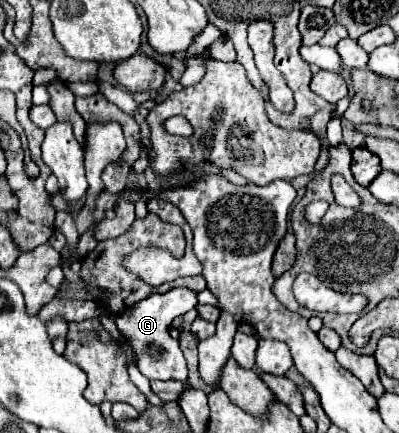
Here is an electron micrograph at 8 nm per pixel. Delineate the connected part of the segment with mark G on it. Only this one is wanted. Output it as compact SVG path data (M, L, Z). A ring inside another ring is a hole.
M172 288L164 294L150 294L146 300L140 300L138 304L126 308L126 312L116 314L116 324L120 334L126 336L134 356L136 356L136 366L138 370L150 378L150 380L178 380L187 383L188 368L184 354L178 346L178 340L174 340L168 334L168 328L174 318L184 316L188 310L196 306L196 296L188 288ZM122 324L122 328L120 328Z

